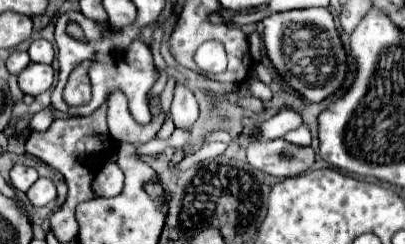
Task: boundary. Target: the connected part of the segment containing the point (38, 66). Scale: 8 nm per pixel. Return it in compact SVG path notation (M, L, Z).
M29 63L19 73L19 87L25 95L41 95L53 85L53 67L45 63Z

